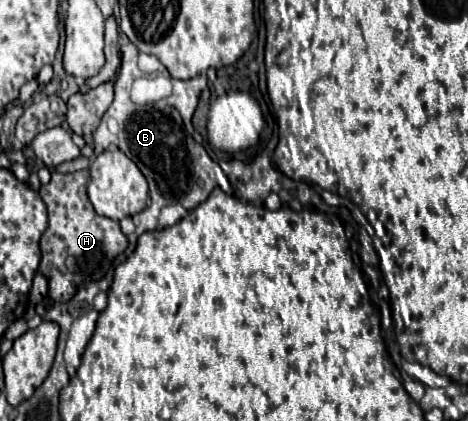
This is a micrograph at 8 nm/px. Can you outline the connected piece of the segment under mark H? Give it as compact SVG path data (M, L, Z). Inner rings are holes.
M86 169L76 173L54 171L52 181L40 187L40 197L48 207L48 229L40 239L42 261L38 271L48 279L48 293L54 302L67 302L82 283L102 279L114 257L120 255L128 245L120 225L108 217L100 217L94 211L86 195L86 183Z

